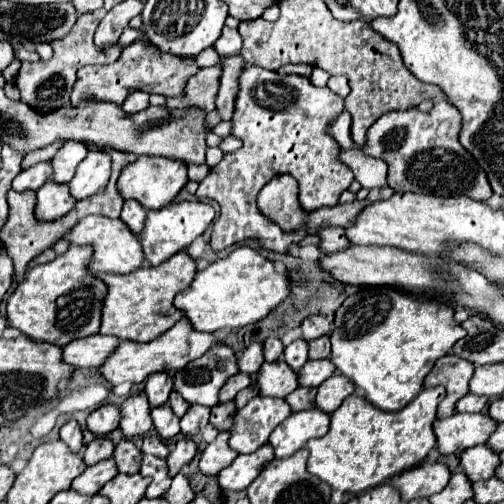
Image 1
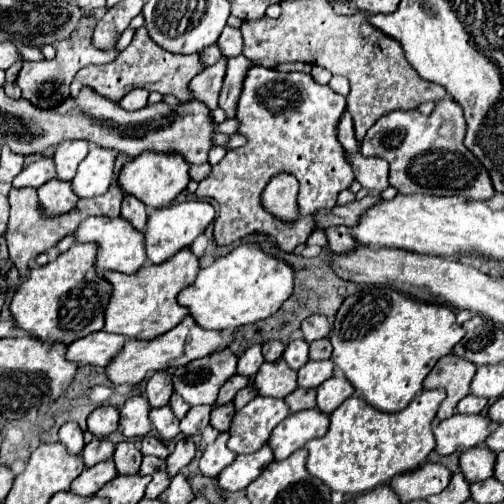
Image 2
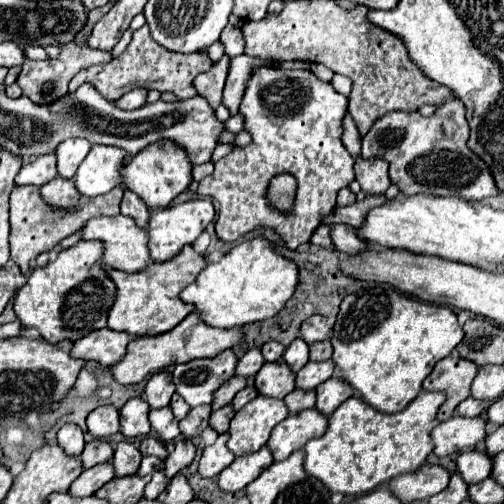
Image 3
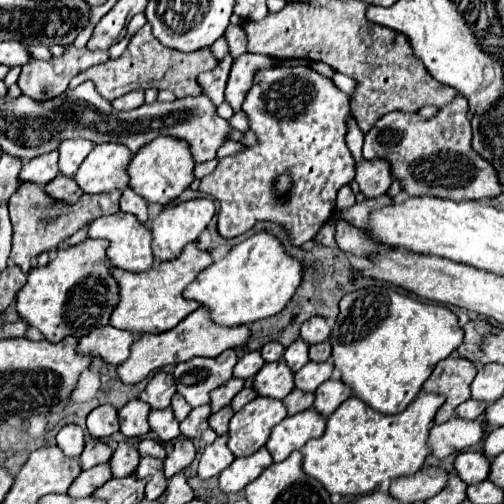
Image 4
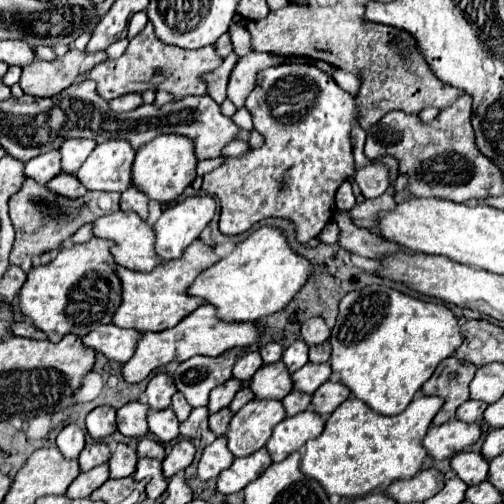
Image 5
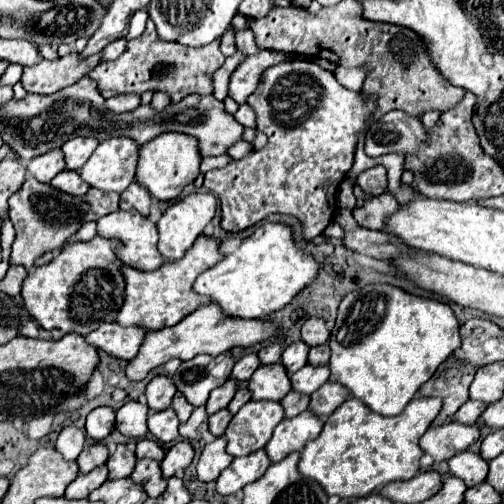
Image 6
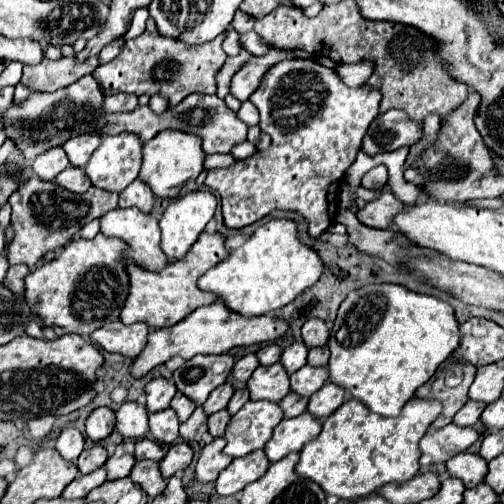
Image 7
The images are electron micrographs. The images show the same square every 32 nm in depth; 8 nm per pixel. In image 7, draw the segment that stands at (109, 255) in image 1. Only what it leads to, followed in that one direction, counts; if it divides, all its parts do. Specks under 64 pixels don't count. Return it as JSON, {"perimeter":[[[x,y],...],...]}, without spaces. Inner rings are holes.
{"perimeter":[[[116,208],[100,218],[100,232],[104,236],[116,236],[128,244],[124,260],[134,262],[146,270],[160,270],[166,266],[166,254],[160,250],[160,226],[150,214],[142,214],[138,208]]]}

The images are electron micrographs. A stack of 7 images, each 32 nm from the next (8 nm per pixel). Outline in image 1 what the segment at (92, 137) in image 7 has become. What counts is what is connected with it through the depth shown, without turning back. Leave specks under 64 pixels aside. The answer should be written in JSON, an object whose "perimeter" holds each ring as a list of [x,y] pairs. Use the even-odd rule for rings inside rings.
{"perimeter":[[[70,140],[66,142],[54,156],[52,160],[52,168],[54,168],[54,174],[50,180],[54,180],[56,184],[68,184],[76,172],[76,166],[86,158],[88,150],[84,148],[84,144],[76,142],[76,140]]]}

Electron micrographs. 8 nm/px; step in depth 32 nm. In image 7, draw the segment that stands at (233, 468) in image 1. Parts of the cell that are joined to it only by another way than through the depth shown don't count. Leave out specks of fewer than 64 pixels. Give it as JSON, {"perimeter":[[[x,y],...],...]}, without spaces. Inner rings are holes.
{"perimeter":[[[256,450],[244,458],[234,458],[228,468],[224,468],[216,480],[216,492],[220,496],[234,496],[244,490],[246,484],[258,480],[268,470],[270,460],[264,450]]]}

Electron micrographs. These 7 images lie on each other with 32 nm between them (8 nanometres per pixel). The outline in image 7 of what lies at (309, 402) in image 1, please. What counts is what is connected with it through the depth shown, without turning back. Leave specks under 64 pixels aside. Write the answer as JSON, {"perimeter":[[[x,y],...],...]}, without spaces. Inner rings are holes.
{"perimeter":[[[290,392],[288,396],[284,396],[280,400],[280,408],[284,410],[284,418],[294,418],[298,414],[302,414],[308,406],[308,398],[304,396],[298,396],[296,392]]]}

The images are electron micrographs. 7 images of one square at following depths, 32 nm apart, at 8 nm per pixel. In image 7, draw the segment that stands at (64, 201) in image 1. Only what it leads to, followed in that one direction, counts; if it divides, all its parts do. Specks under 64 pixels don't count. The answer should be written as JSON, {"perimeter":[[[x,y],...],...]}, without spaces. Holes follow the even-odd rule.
{"perimeter":[[[66,168],[64,172],[60,172],[60,176],[54,178],[54,184],[62,186],[68,192],[74,194],[84,194],[92,184],[88,182],[88,178],[84,176],[82,168]]]}

